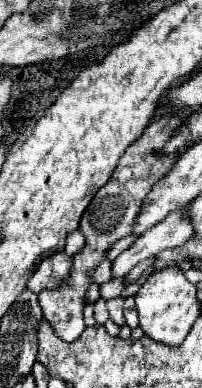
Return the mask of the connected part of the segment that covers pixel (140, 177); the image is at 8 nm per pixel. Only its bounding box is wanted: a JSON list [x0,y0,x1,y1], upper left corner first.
[38,114,184,342]

